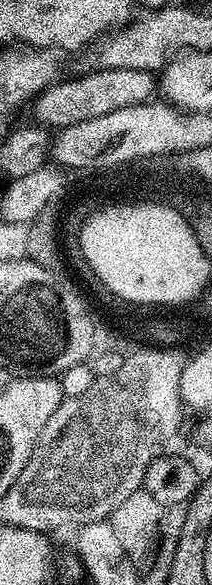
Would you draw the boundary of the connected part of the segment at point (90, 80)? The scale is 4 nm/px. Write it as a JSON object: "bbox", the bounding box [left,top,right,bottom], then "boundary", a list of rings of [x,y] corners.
{"bbox":[32,68,155,132],"boundary":[[[93,68],[82,78],[58,80],[33,99],[32,121],[42,128],[56,132],[71,124],[83,124],[83,120],[95,120],[95,116],[107,116],[107,112],[119,112],[119,108],[146,105],[154,97],[155,78],[150,71],[135,68]]]}

